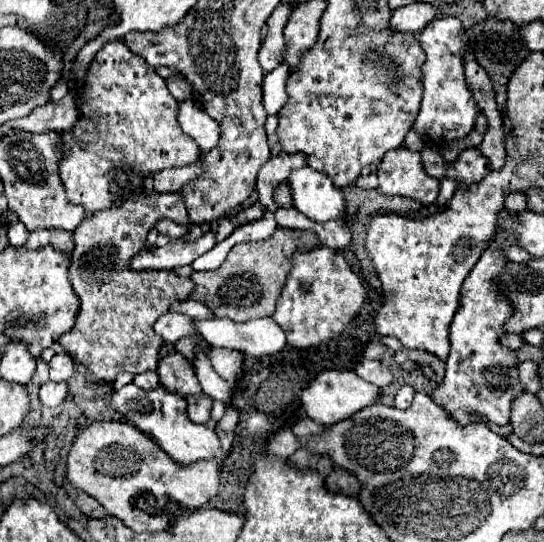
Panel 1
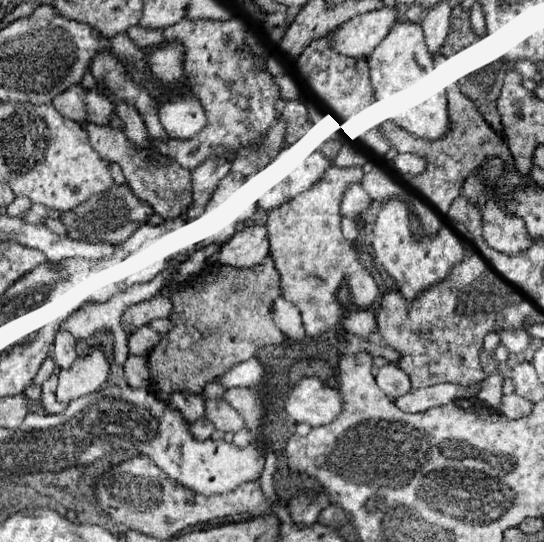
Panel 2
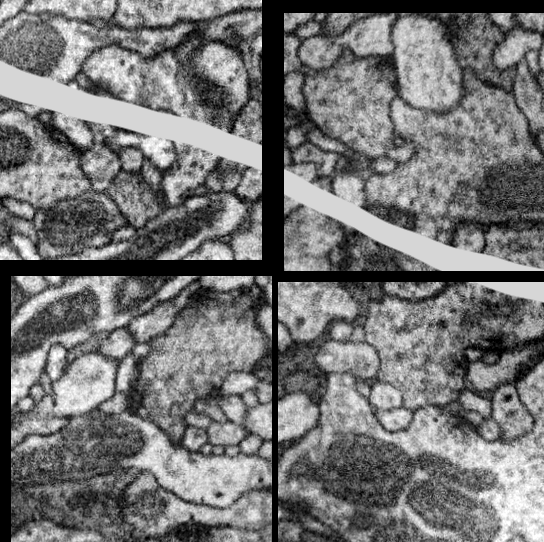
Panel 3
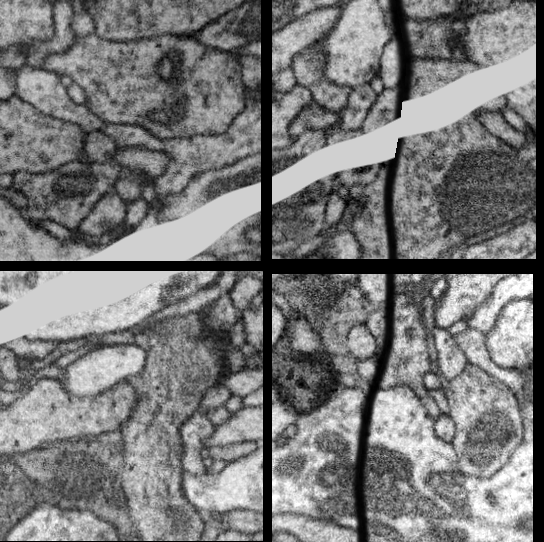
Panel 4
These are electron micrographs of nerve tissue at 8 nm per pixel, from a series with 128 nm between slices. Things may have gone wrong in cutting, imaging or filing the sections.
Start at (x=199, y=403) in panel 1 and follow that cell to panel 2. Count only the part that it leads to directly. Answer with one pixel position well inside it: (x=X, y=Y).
(x=204, y=429)

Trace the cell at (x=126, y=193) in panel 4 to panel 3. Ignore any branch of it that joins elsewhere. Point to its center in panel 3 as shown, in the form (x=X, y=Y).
(x=131, y=193)

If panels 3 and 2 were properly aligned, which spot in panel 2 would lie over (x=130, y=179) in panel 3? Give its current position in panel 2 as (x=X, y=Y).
(x=148, y=166)

